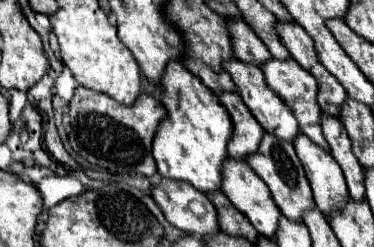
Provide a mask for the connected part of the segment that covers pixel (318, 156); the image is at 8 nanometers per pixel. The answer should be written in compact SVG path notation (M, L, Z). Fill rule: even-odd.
M305 134L297 136L293 146L305 168L305 174L309 176L313 200L317 208L329 218L333 210L343 208L345 194L349 194L343 172L333 156L323 148L317 148L317 144L313 144Z

